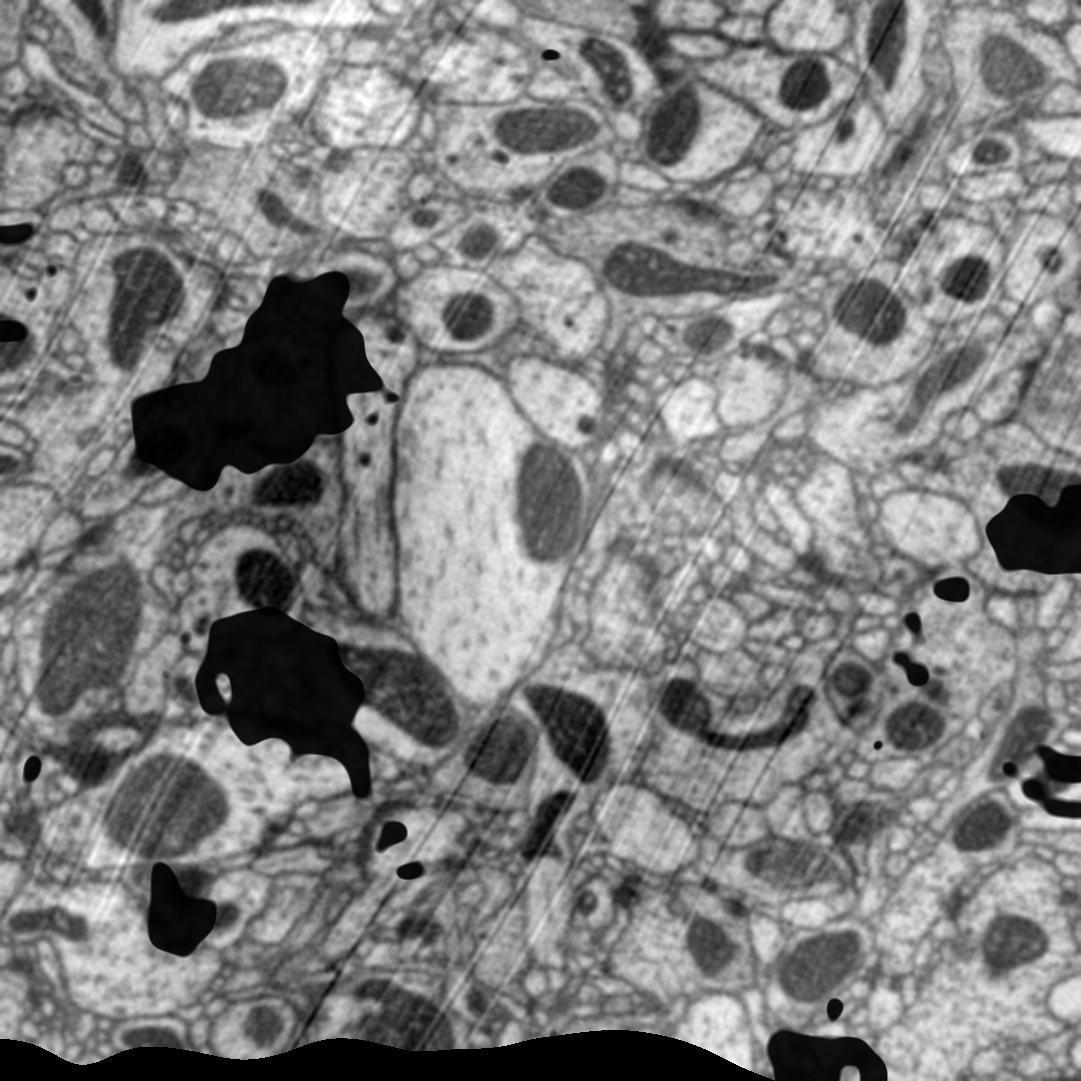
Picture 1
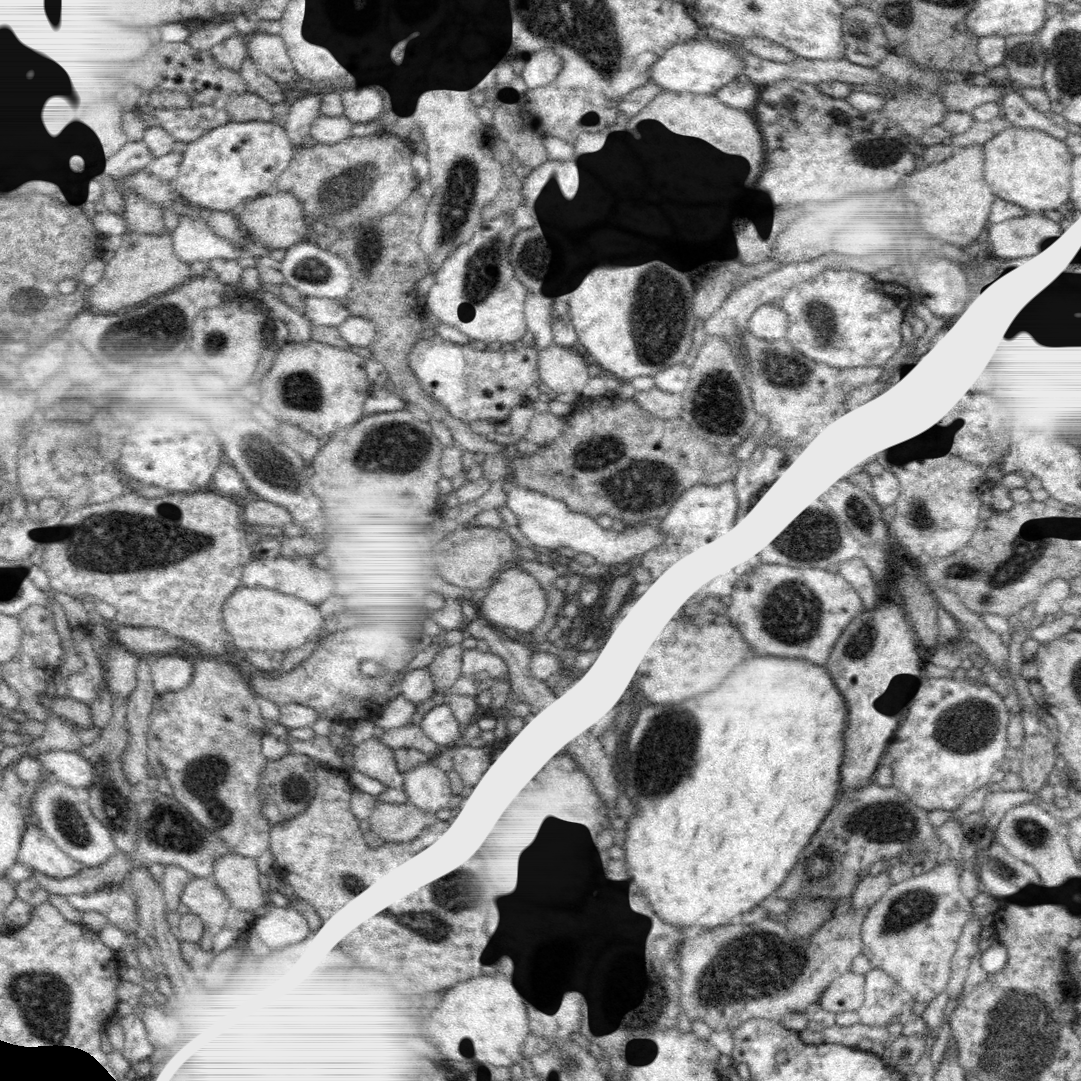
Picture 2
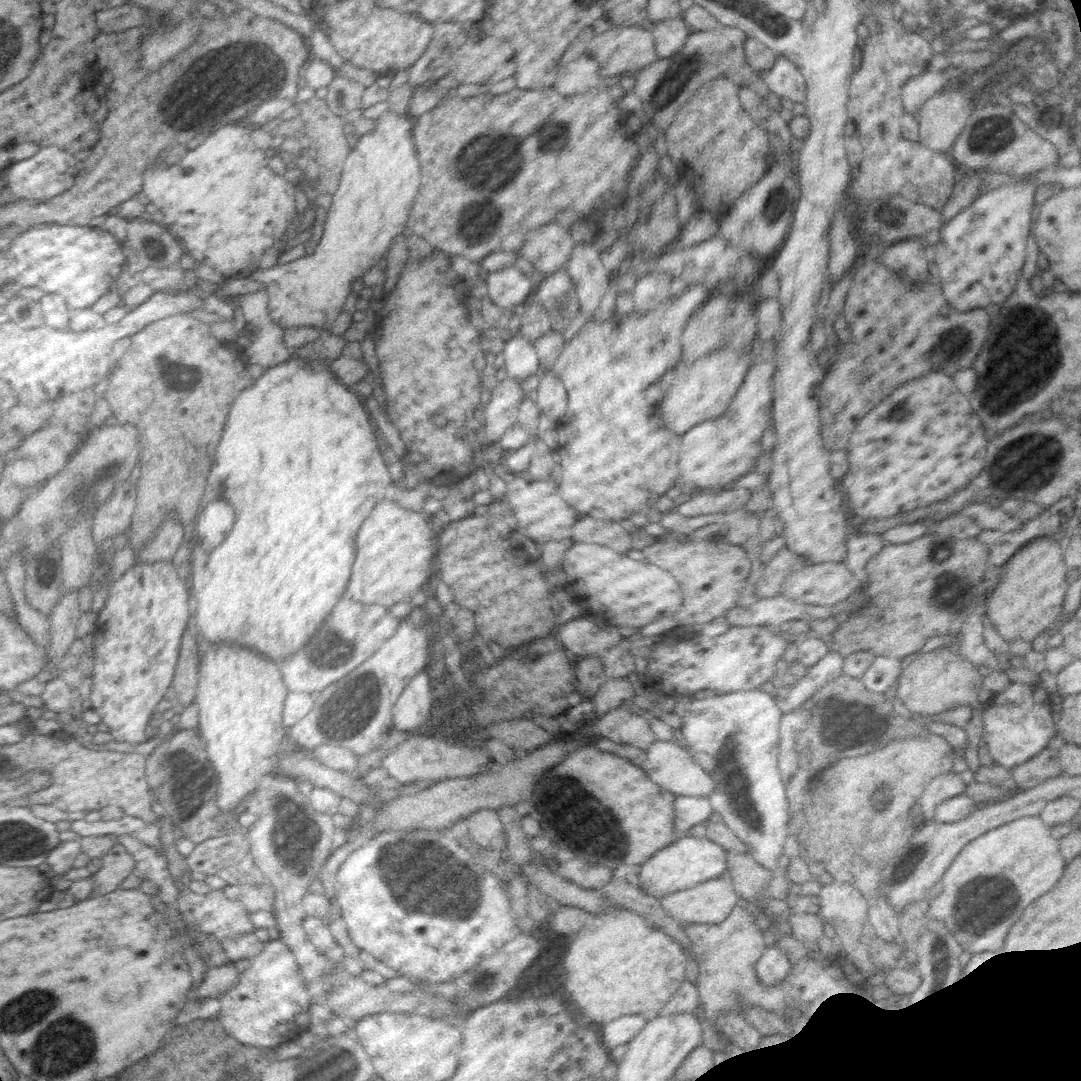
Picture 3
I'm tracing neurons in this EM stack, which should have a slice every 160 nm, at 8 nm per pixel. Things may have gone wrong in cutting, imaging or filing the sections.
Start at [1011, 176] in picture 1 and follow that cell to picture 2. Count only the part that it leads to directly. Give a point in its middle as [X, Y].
[329, 313]

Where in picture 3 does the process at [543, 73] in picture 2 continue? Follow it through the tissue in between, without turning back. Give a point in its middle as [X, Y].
[772, 966]

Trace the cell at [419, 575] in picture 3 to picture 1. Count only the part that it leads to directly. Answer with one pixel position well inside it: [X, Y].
[557, 400]

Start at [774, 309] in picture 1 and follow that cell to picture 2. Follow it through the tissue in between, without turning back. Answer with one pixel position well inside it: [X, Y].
[545, 521]

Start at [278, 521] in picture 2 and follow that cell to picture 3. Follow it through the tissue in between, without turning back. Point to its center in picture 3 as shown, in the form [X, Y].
[727, 500]

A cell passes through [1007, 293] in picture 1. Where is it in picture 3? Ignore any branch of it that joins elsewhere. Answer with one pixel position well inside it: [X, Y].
[924, 587]

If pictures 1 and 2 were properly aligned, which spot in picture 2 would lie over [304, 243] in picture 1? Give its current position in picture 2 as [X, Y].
[973, 590]

